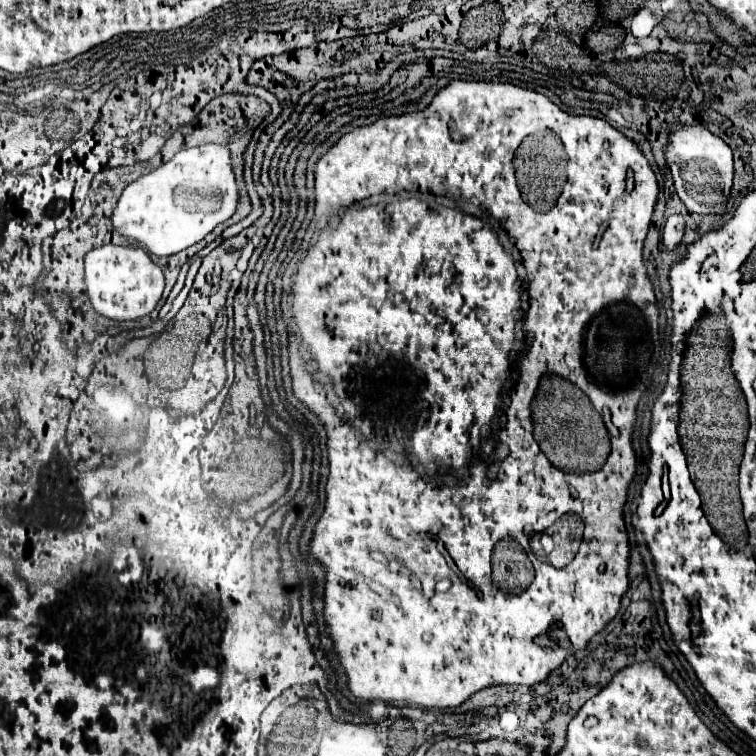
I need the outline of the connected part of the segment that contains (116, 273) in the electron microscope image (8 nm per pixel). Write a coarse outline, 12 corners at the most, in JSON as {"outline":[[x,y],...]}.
{"outline":[[140,247],[84,259],[90,305],[134,321],[156,307],[164,273]]}

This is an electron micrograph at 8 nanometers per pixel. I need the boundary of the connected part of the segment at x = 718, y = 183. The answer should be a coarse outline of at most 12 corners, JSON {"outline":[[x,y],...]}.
{"outline":[[672,125],[666,163],[690,213],[722,215],[732,149],[704,127]]}

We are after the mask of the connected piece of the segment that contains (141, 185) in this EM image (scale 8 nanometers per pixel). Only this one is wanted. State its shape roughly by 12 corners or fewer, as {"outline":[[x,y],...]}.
{"outline":[[222,145],[178,151],[126,185],[110,223],[180,253],[236,211]]}

